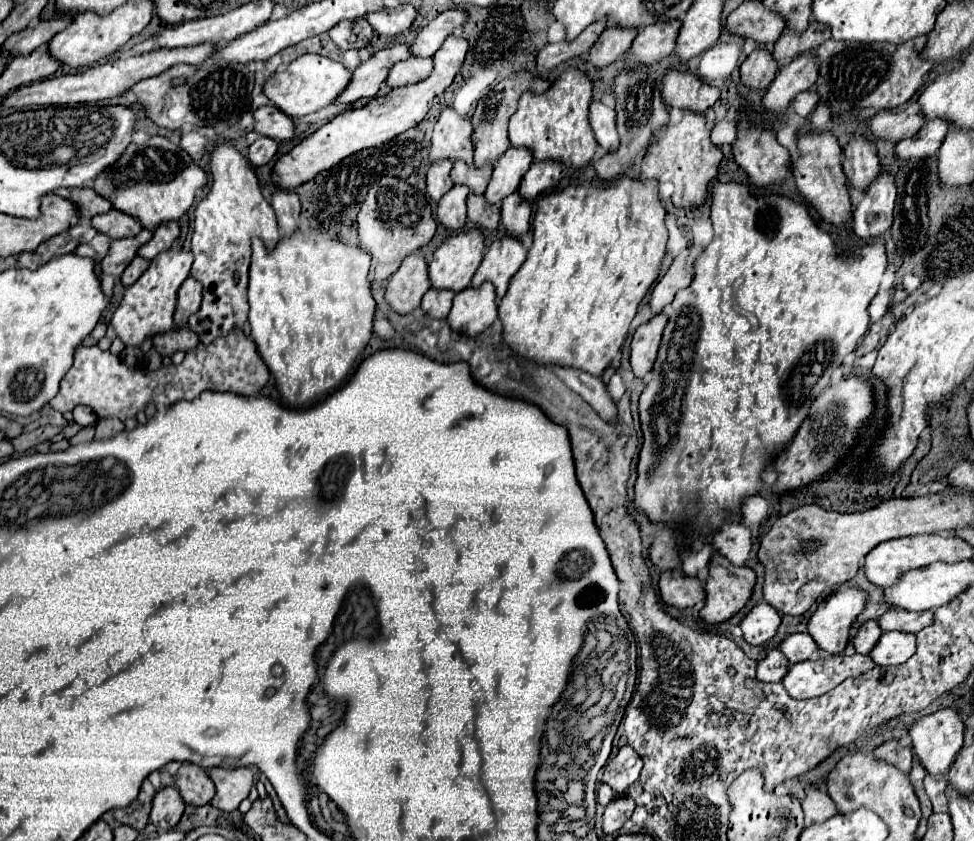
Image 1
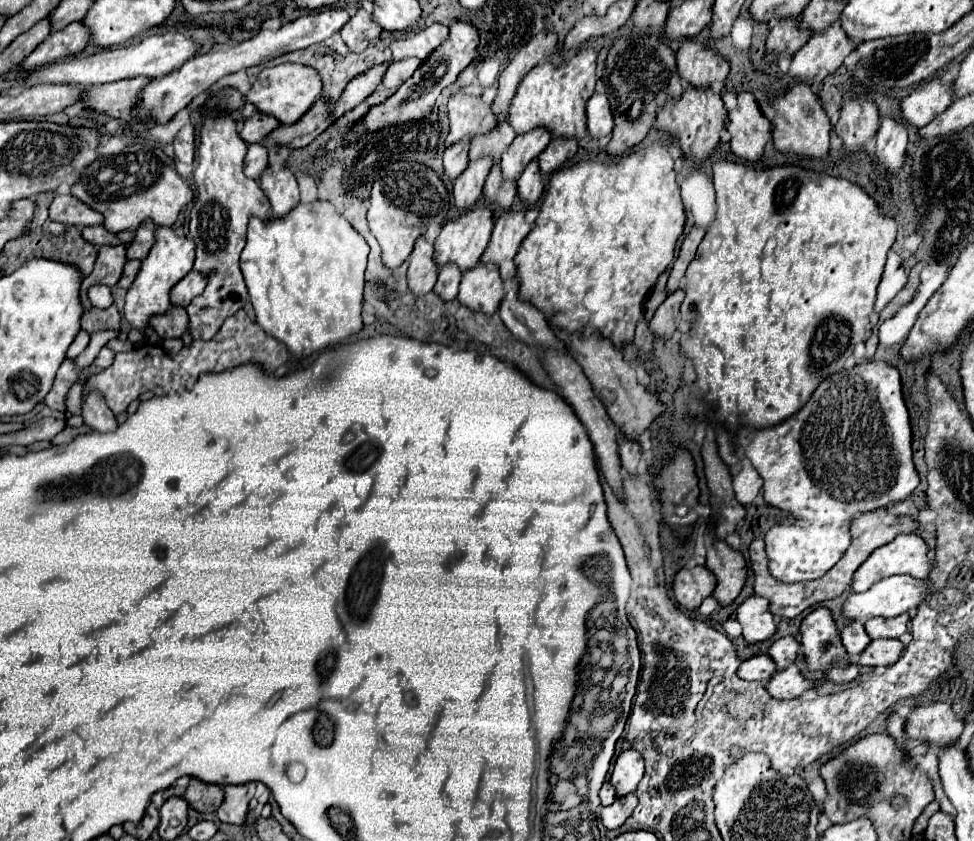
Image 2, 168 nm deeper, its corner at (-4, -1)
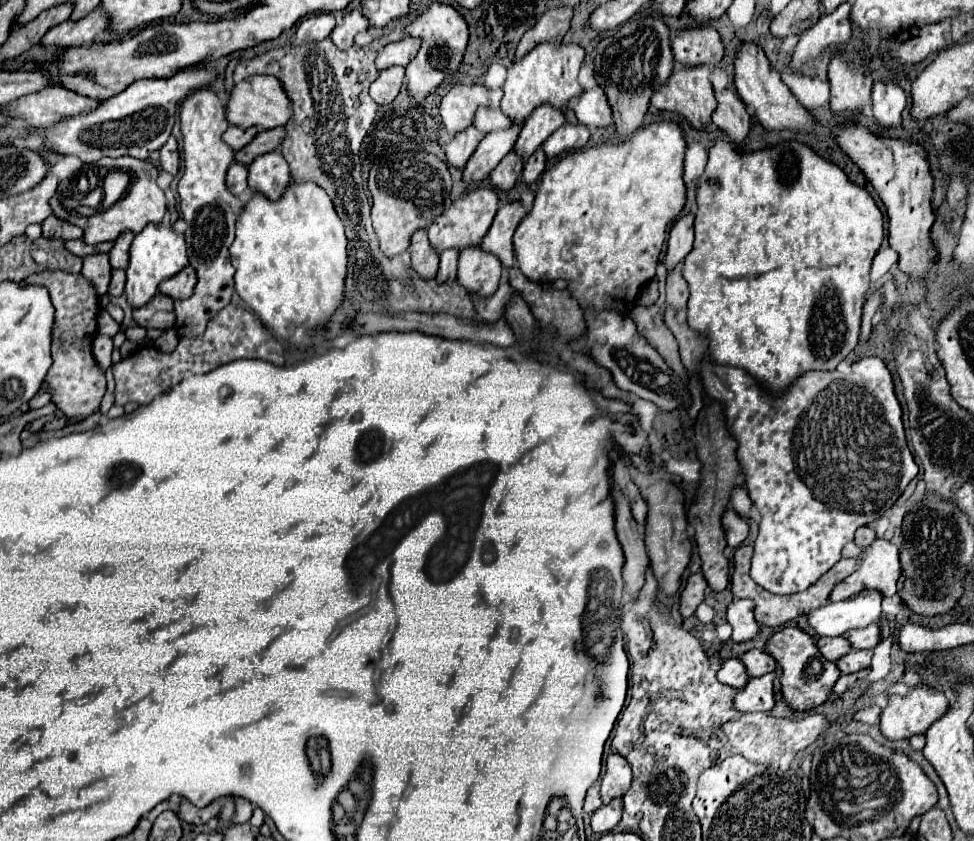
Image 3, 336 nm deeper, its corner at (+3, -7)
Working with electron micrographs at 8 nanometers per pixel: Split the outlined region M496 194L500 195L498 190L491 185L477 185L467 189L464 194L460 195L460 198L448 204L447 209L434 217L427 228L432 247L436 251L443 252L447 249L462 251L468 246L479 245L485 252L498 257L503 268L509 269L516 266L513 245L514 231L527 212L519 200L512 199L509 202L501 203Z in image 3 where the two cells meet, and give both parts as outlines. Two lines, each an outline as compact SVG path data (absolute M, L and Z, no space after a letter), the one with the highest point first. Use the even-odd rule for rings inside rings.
M477 185L467 189L464 194L460 195L460 198L448 204L447 209L434 217L432 223L429 223L429 228L427 228L427 235L432 247L436 251L443 252L447 249L462 251L468 246L478 246L490 229L496 211L501 204L501 200L498 201L496 194L500 195L498 190L491 185Z
M517 199L502 202L490 229L479 244L482 250L498 257L503 268L516 266L513 236L526 213L524 206Z

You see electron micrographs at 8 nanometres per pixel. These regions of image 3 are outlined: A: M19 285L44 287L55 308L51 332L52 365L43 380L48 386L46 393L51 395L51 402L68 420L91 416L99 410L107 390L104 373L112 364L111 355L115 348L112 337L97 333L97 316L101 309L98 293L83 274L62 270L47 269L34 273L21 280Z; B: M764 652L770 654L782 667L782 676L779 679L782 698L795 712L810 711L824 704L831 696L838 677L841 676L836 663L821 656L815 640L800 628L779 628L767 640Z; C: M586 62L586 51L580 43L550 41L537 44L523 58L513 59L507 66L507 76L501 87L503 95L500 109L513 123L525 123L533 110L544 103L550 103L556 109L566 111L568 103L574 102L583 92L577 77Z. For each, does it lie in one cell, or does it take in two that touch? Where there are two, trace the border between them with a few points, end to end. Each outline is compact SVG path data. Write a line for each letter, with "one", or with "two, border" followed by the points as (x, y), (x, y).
A: two, border (97, 333), (93, 337), (92, 354), (95, 362), (104, 371)
B: one
C: one

